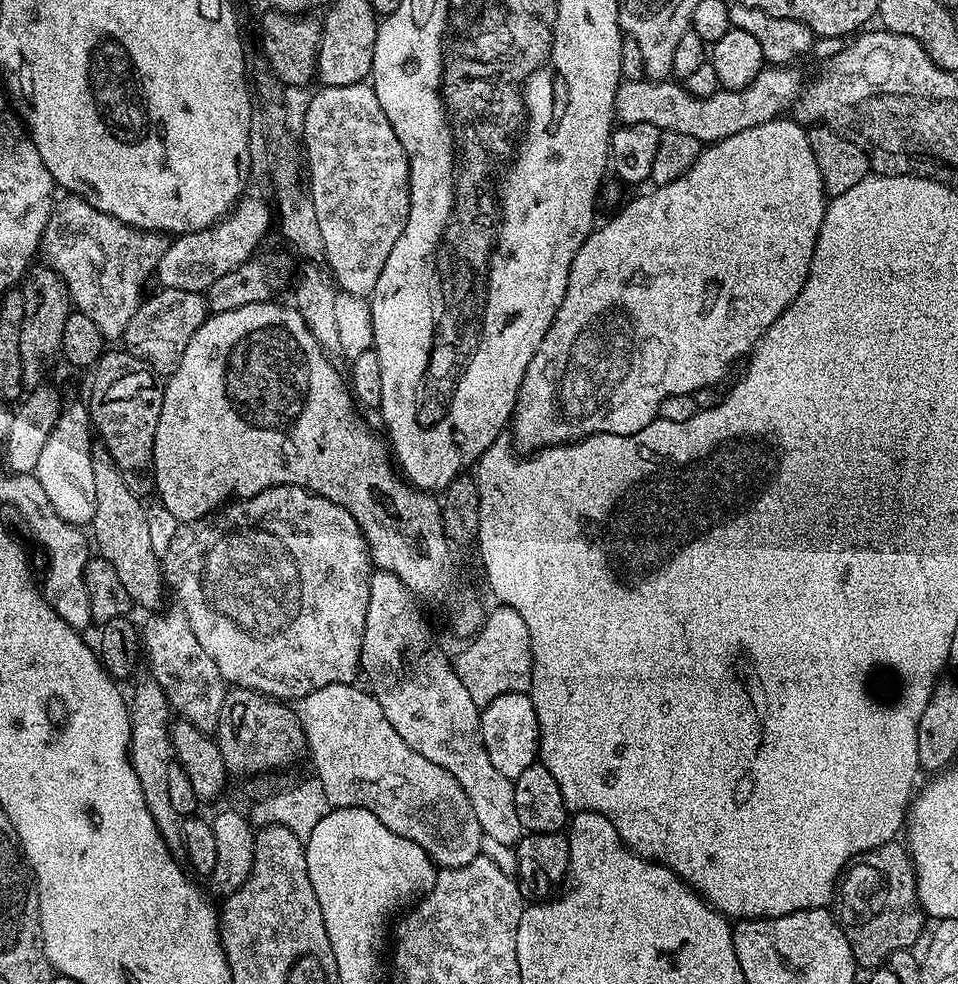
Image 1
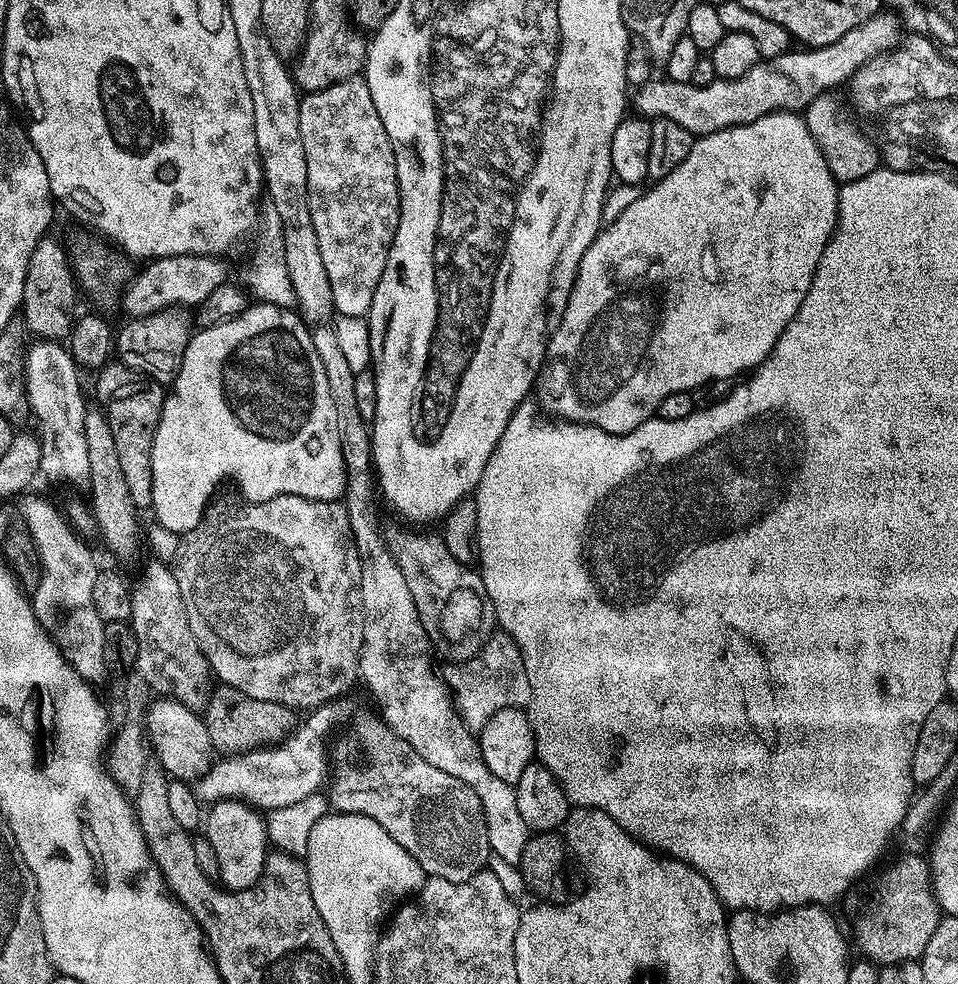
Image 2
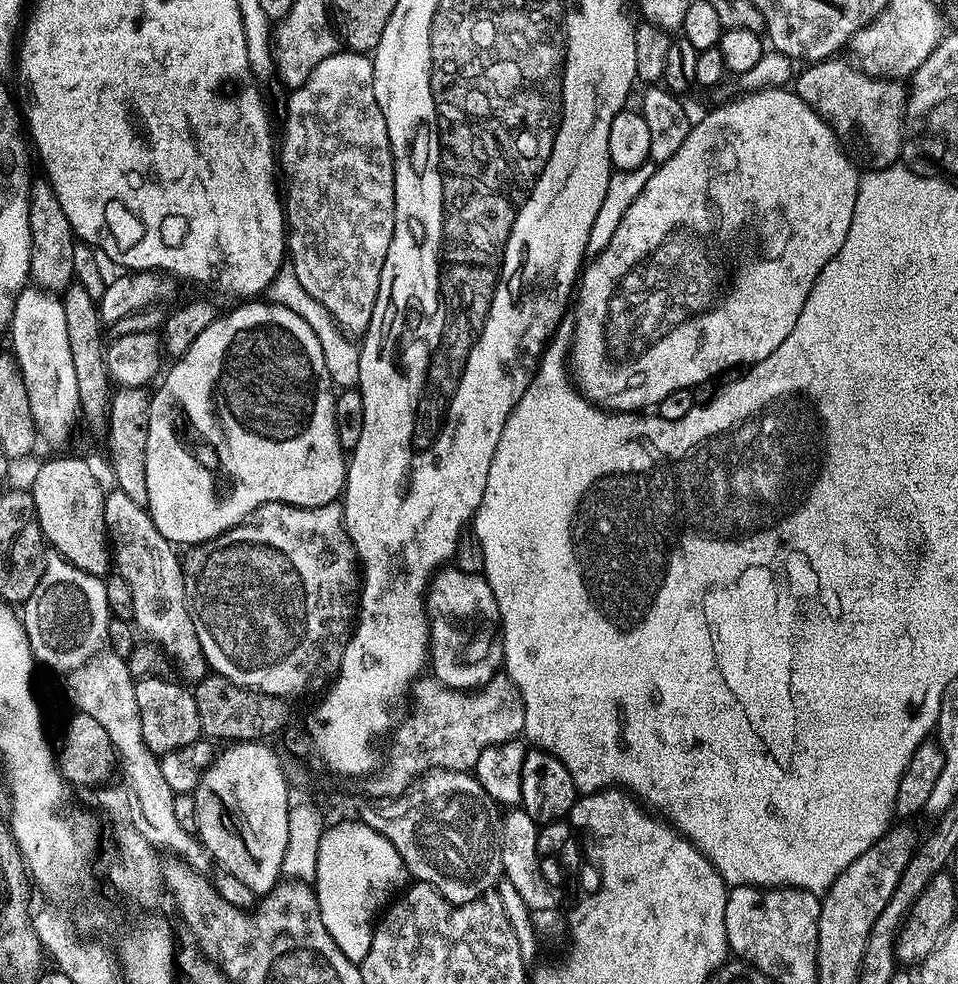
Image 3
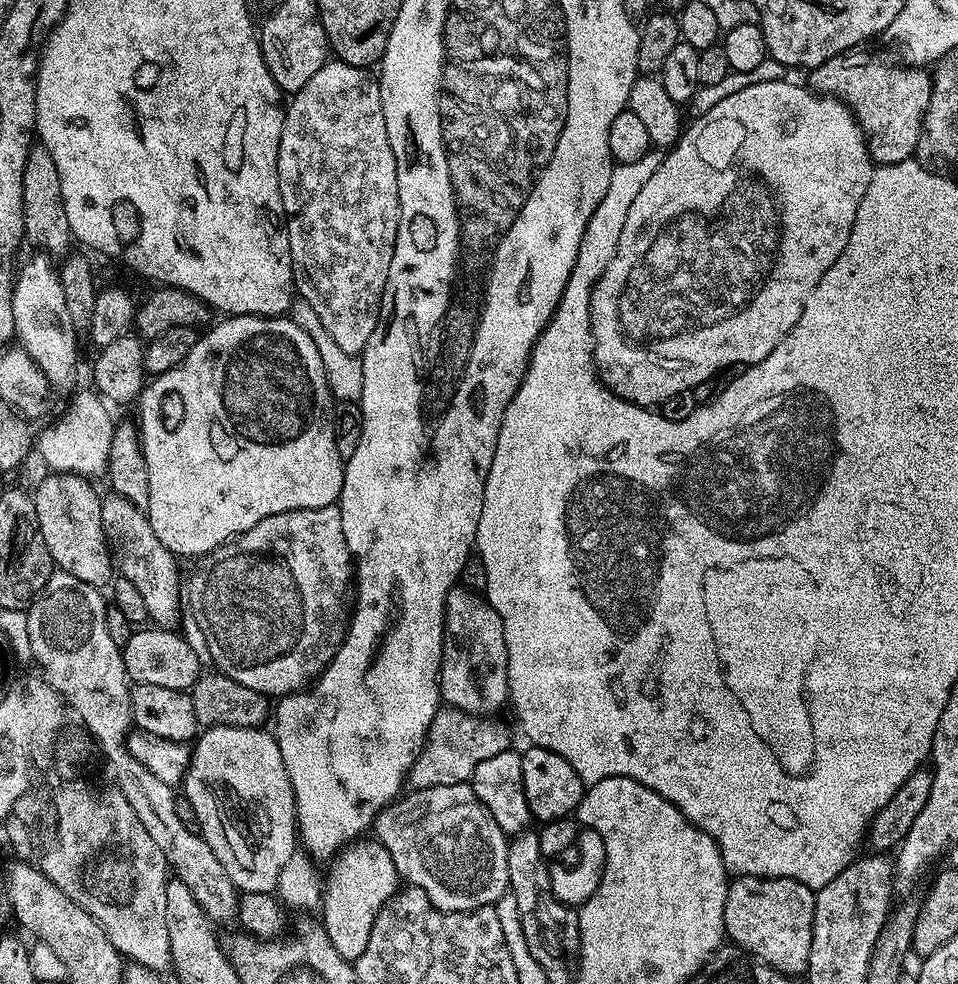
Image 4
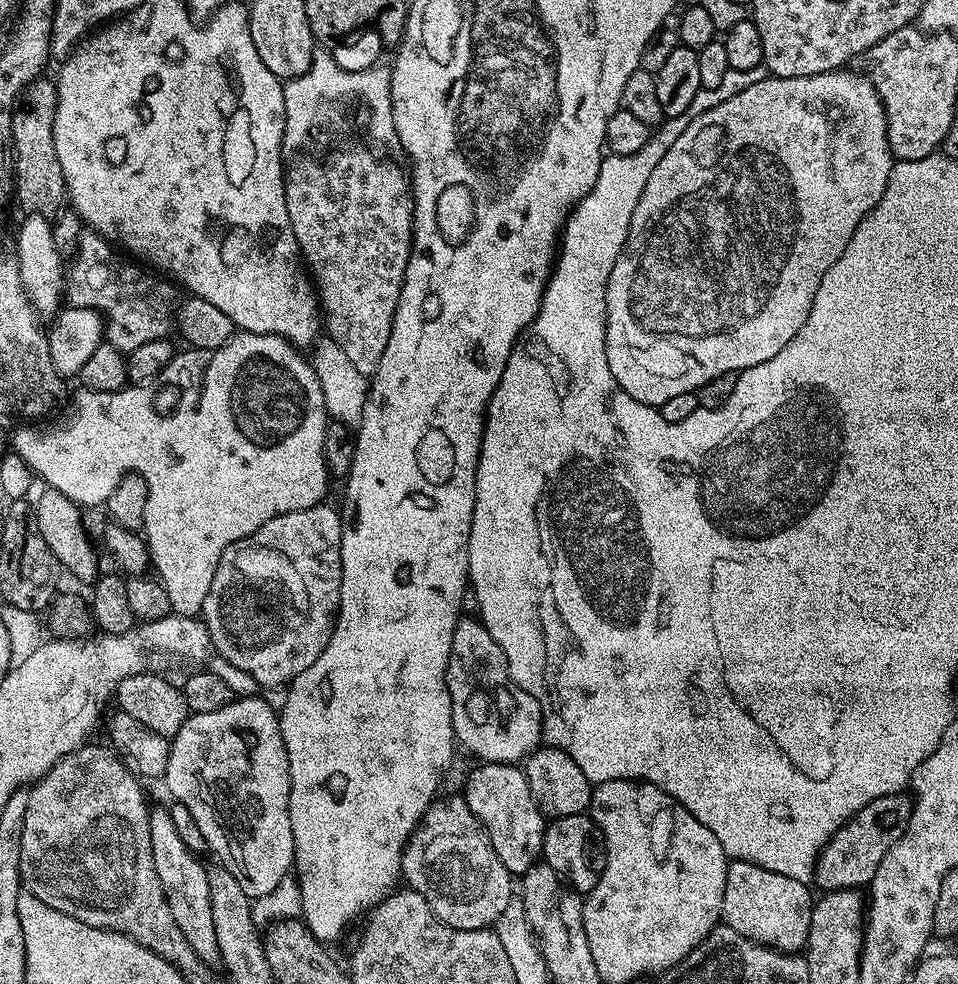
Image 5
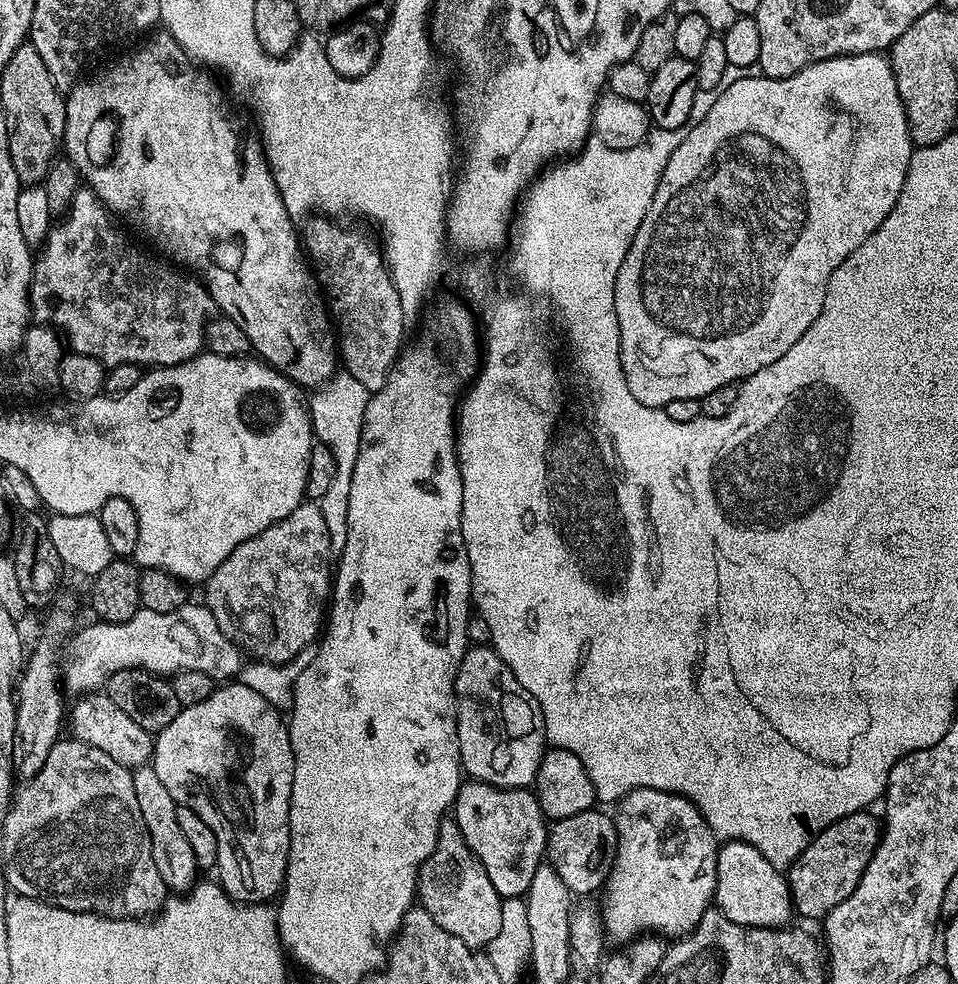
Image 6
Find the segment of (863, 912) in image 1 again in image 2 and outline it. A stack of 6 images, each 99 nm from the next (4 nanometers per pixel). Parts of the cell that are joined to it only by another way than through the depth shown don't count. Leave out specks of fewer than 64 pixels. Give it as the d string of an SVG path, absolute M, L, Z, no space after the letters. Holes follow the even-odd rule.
M904 856L888 872L876 892L876 901L856 928L856 940L865 957L877 966L903 966L921 959L942 919L940 903L932 888L932 870L927 859Z

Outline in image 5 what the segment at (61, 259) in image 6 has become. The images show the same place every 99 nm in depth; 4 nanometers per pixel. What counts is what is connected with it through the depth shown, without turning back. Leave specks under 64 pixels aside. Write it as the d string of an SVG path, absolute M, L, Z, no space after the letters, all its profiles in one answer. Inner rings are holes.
M81 231L80 240L66 264L63 299L71 307L88 307L99 312L104 322L103 339L127 354L146 342L173 335L178 299L177 289L167 279L151 271L143 272L139 263L123 258L128 259L97 232Z

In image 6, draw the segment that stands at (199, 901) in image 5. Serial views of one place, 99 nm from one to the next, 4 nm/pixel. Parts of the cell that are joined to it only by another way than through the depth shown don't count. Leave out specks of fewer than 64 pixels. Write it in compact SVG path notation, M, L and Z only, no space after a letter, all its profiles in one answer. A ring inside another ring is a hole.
M150 766L135 769L132 781L134 794L138 798L138 810L142 810L142 822L146 822L146 830L150 834L150 854L154 854L154 866L158 866L158 874L162 874L162 882L169 890L184 894L197 883L198 867L189 833L184 833L180 825L181 809L176 800L170 798L170 790L162 786L158 774Z

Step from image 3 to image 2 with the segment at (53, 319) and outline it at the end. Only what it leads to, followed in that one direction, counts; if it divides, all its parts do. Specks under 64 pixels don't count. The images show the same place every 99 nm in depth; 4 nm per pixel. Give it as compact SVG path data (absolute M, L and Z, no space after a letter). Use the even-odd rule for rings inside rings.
M47 338L27 349L24 357L24 377L28 407L34 417L34 424L40 427L38 439L41 446L40 472L52 480L87 481L90 462L86 459L86 434L84 413L86 403L80 393L78 365L72 359L71 351L63 343Z

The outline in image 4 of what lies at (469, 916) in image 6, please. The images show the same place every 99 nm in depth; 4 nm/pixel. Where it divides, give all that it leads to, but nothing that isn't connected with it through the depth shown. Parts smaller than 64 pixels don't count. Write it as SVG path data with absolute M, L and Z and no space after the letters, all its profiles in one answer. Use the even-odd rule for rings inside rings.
M471 783L432 785L408 794L380 812L374 825L375 839L392 857L401 879L407 885L423 890L431 904L443 912L472 912L495 905L509 891L510 842L489 808L474 794Z

